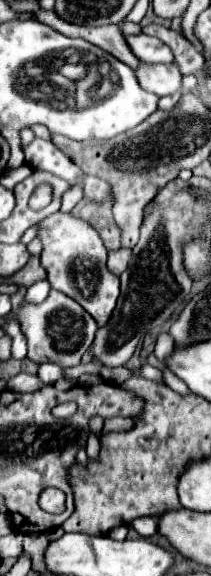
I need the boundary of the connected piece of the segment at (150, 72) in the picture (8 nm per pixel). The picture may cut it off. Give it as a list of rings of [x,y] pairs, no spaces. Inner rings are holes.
[[[140,64],[136,76],[140,86],[156,96],[172,96],[182,90],[182,72],[176,64]]]

